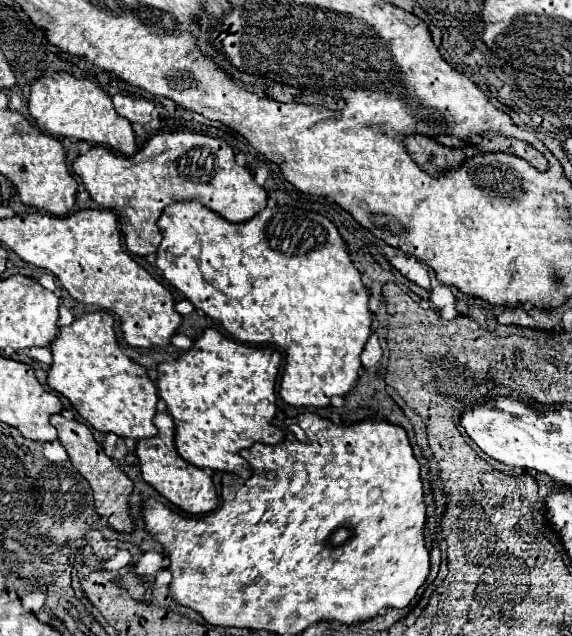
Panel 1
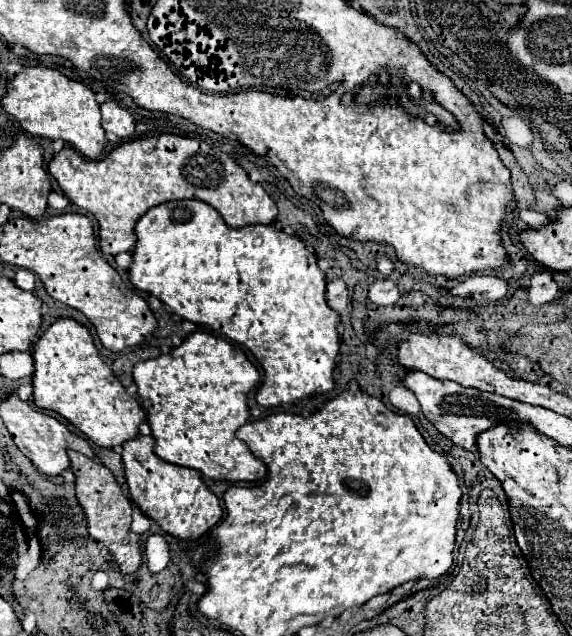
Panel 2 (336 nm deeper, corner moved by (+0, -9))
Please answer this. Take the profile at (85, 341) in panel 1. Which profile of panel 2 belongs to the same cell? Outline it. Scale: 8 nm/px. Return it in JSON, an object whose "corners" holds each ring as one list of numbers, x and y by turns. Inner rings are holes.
{"corners":[[58,318,40,336,40,340,34,346,32,356,34,356,34,366,36,366,36,372,32,378,32,388,34,388,34,402,38,408,46,408,46,410,54,410,54,412,62,414,80,432,84,432,96,446,102,446,102,448,122,446,124,442,134,440,138,436,138,426,146,420,146,412,140,406,136,396,126,394,126,388,114,376,112,368,106,362,102,362,86,326,82,326,80,322,76,322,72,318]]}

